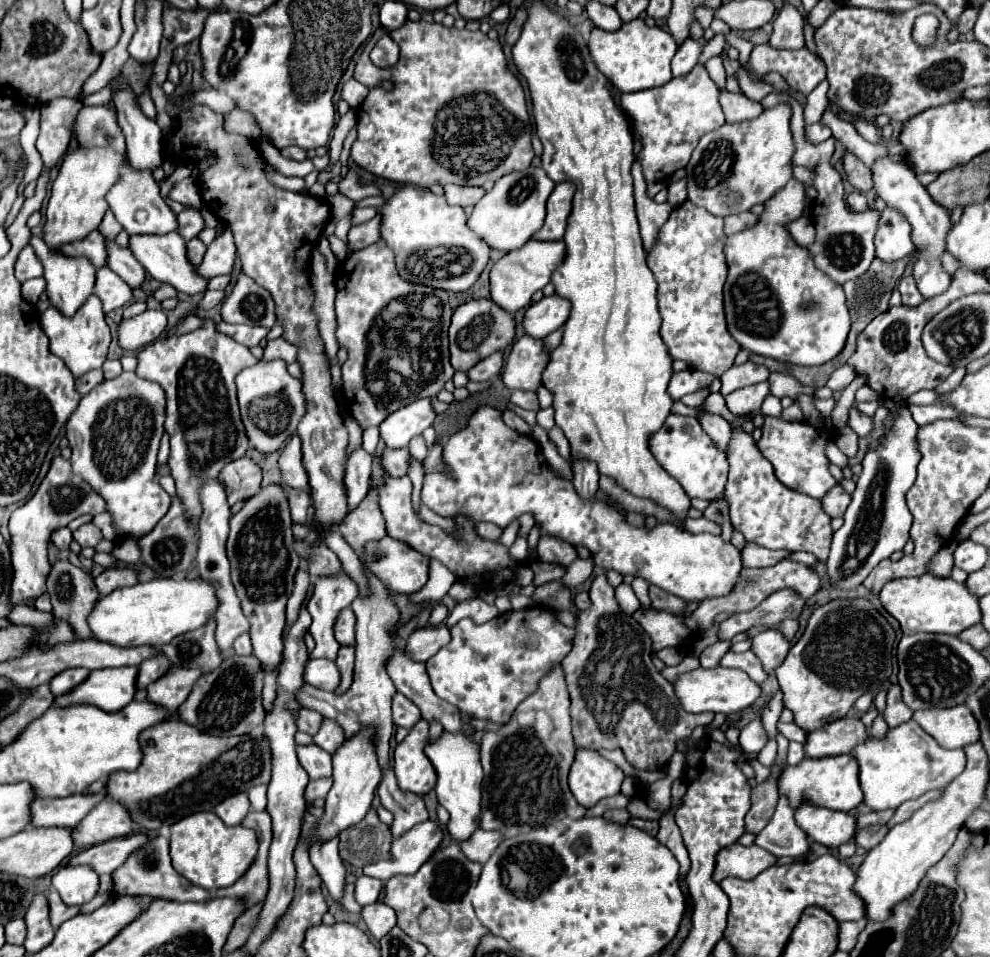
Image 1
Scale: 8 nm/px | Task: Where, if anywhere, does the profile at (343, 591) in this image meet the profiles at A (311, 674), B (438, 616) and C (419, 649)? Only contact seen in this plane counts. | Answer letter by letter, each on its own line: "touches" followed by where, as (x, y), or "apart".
A: touches (322, 658)
B: apart
C: apart

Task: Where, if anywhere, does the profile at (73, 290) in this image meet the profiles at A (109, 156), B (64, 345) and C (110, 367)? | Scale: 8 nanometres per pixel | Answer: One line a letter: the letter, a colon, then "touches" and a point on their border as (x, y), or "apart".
A: touches (46, 244)
B: touches (77, 309)
C: apart

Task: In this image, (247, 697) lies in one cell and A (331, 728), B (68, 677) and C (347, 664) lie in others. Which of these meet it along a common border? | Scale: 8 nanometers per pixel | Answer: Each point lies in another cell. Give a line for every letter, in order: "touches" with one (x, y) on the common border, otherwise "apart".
A: apart
B: apart
C: apart

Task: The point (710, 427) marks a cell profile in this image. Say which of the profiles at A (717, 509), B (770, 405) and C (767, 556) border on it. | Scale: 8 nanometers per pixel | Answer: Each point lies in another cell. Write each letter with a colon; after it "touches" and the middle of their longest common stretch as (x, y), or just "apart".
A: apart
B: apart
C: apart

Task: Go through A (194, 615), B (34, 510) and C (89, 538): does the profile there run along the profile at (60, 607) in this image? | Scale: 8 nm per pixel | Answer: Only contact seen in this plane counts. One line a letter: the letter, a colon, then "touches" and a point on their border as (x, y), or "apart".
A: touches (88, 616)
B: touches (47, 577)
C: apart

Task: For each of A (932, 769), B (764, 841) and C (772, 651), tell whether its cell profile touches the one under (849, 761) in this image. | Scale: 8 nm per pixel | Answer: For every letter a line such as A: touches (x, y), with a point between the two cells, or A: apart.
A: touches (858, 776)
B: touches (788, 800)
C: apart

